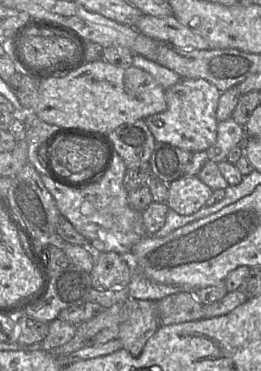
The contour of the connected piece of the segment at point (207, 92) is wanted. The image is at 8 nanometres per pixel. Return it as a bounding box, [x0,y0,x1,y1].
[145,78,221,151]

